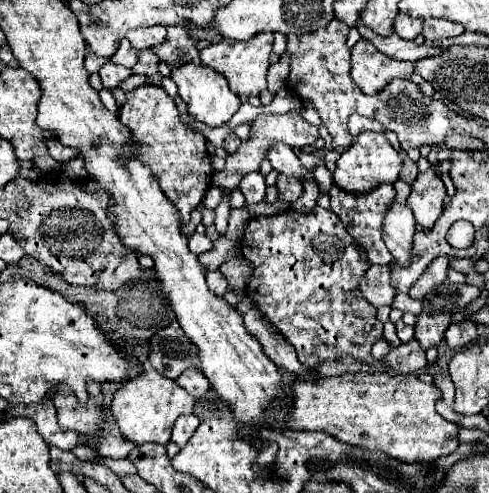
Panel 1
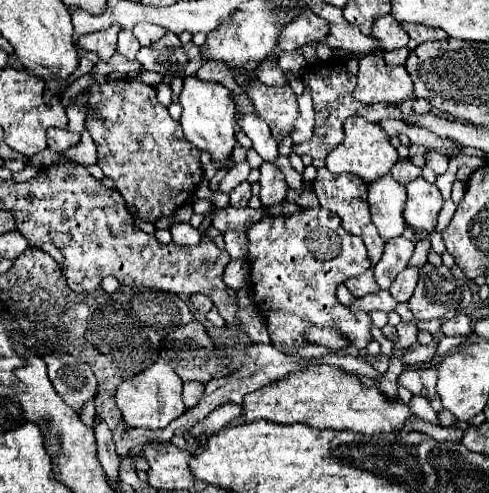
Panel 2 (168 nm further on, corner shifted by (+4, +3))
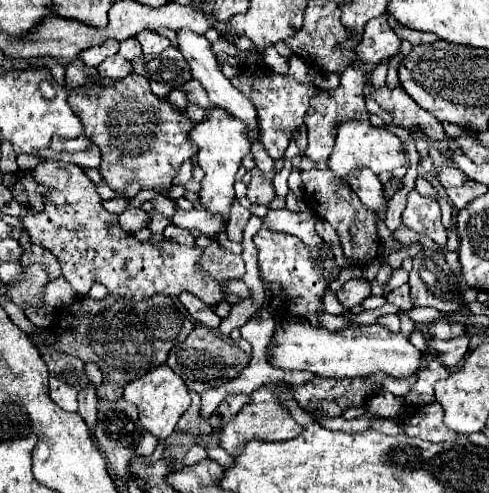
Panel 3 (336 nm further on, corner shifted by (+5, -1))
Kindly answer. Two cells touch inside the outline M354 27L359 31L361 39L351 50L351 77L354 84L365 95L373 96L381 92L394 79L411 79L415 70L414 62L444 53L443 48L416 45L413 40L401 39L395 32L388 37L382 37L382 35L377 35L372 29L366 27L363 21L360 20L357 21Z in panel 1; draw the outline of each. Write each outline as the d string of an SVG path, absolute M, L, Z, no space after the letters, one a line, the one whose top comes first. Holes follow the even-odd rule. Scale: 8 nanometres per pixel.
M360 20L354 27L359 31L362 39L370 41L374 48L377 48L377 51L384 53L386 57L393 58L395 61L417 62L426 57L444 53L443 48L416 45L413 40L401 39L395 32L388 37L382 37L382 35L377 35L372 29L366 27Z
M360 39L351 50L351 77L365 95L373 96L394 79L411 79L414 62L395 61L377 51L366 39Z

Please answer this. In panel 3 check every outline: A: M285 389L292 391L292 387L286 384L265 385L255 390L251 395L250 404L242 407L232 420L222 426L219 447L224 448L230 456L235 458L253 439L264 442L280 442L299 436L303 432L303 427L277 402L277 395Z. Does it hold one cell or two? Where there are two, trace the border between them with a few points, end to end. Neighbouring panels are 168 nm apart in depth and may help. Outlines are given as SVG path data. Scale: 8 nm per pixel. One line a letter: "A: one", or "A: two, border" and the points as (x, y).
A: one

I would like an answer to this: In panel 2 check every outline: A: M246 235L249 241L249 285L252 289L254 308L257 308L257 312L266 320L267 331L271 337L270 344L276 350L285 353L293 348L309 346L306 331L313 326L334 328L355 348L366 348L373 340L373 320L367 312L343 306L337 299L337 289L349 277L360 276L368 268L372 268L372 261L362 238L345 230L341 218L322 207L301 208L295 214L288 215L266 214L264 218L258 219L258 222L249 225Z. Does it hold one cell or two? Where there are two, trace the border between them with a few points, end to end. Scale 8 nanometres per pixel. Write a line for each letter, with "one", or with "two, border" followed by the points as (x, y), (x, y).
A: one

